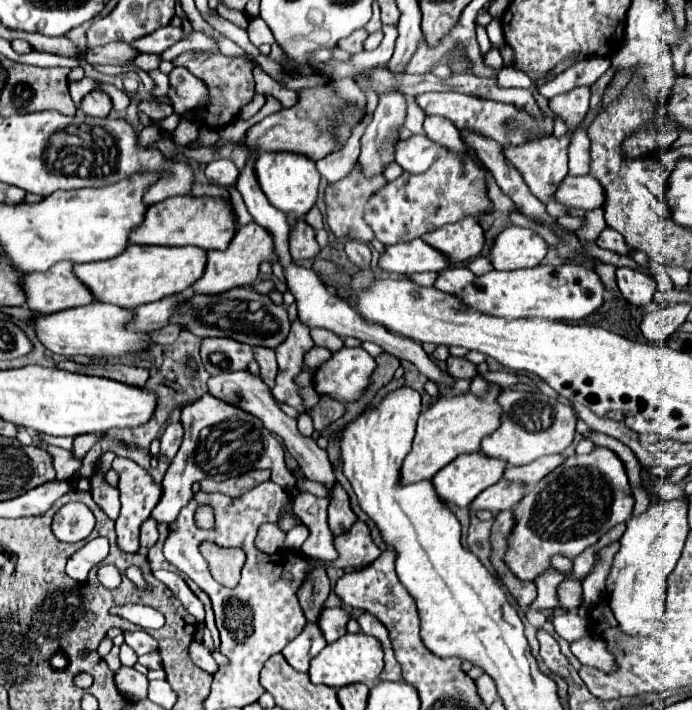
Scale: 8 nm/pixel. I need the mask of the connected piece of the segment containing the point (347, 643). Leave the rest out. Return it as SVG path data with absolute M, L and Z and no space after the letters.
M344 634L336 642L328 644L312 662L310 662L310 680L314 684L326 684L332 688L340 688L354 682L374 684L380 678L380 672L384 668L384 650L378 638L368 634Z

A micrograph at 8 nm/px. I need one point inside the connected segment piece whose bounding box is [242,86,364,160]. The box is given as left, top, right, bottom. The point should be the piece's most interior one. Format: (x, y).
(305, 128)

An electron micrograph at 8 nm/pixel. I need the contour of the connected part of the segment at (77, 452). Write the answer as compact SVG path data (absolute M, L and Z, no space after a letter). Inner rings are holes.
M84 434L84 436L76 436L74 438L74 446L72 446L72 456L74 458L78 458L78 460L82 460L82 456L94 446L94 442L98 440L98 438L102 438L104 434Z

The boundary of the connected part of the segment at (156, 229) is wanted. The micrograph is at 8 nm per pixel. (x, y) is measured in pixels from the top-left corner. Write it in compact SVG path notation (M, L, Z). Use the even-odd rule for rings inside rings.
M168 198L152 204L140 230L130 232L132 244L158 244L158 246L198 246L202 250L224 250L236 234L236 214L232 206L218 198Z

